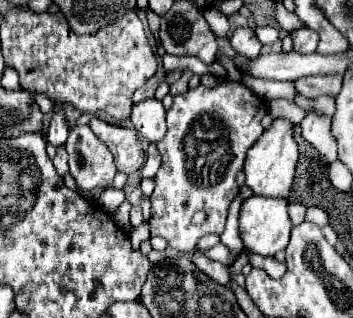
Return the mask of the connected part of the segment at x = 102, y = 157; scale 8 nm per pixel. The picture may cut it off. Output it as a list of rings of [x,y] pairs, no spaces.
[[[88,126],[70,128],[66,140],[70,174],[78,188],[94,190],[98,186],[108,186],[116,176],[114,158],[104,146],[104,142]]]

